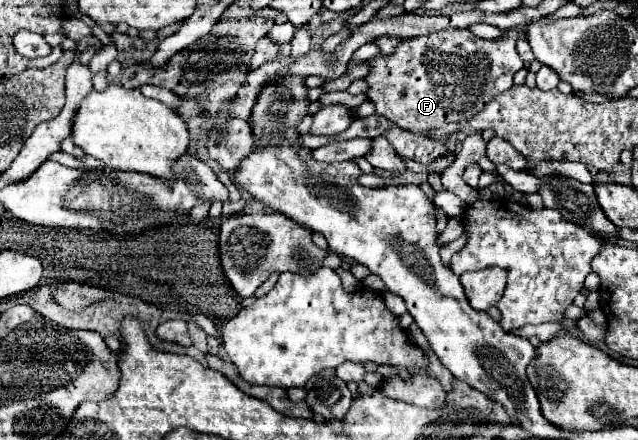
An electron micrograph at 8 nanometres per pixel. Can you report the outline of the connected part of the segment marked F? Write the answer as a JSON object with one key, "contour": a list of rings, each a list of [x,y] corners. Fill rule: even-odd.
{"contour":[[[446,29],[426,37],[404,39],[392,55],[378,55],[370,61],[370,75],[366,77],[370,89],[366,95],[376,103],[378,115],[384,115],[400,129],[420,135],[426,135],[430,127],[440,127],[444,123],[470,121],[478,111],[482,111],[482,107],[486,107],[486,103],[490,103],[490,99],[494,99],[502,91],[508,91],[514,85],[514,73],[524,67],[516,51],[516,39],[518,31],[506,31],[504,39],[486,41],[474,37],[468,29]]]}

